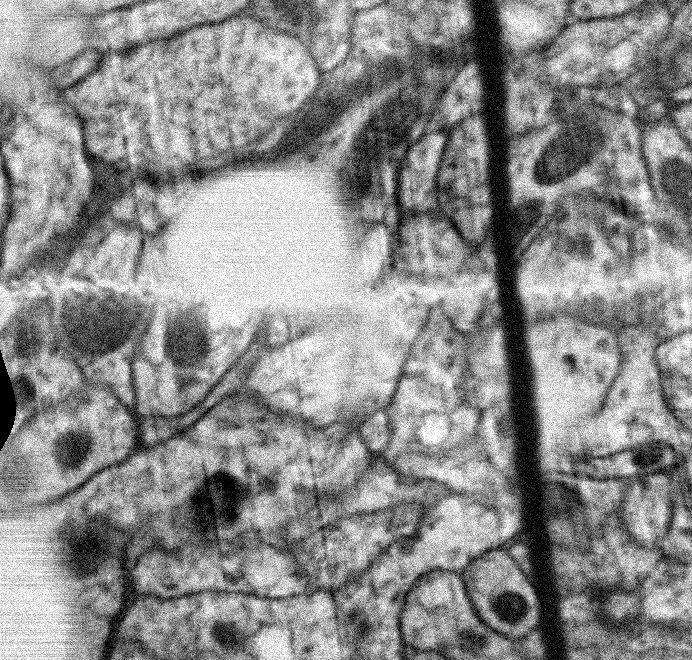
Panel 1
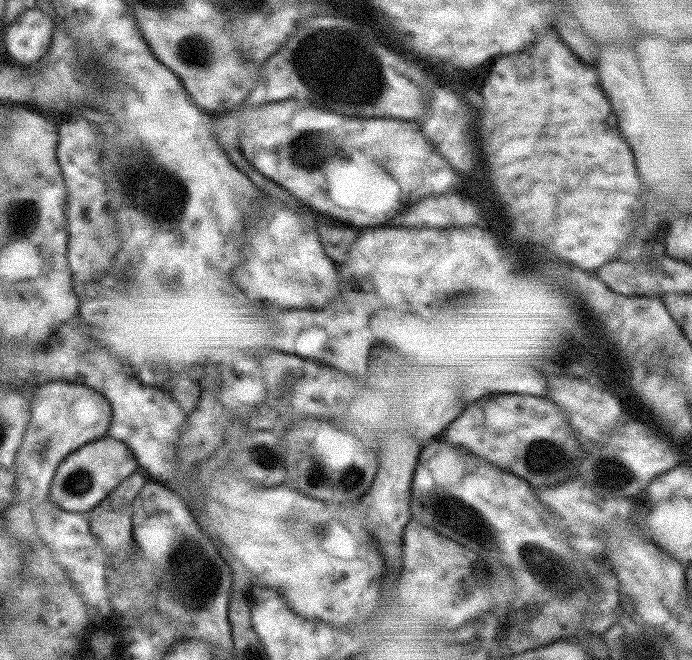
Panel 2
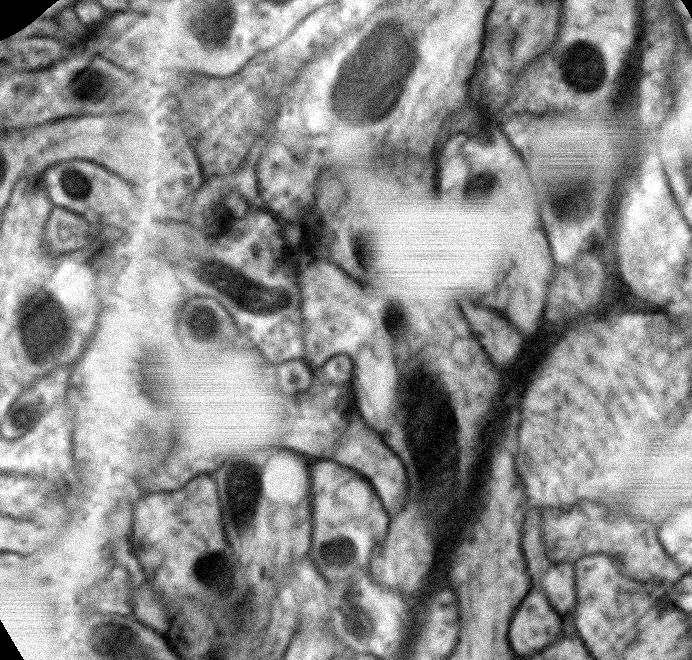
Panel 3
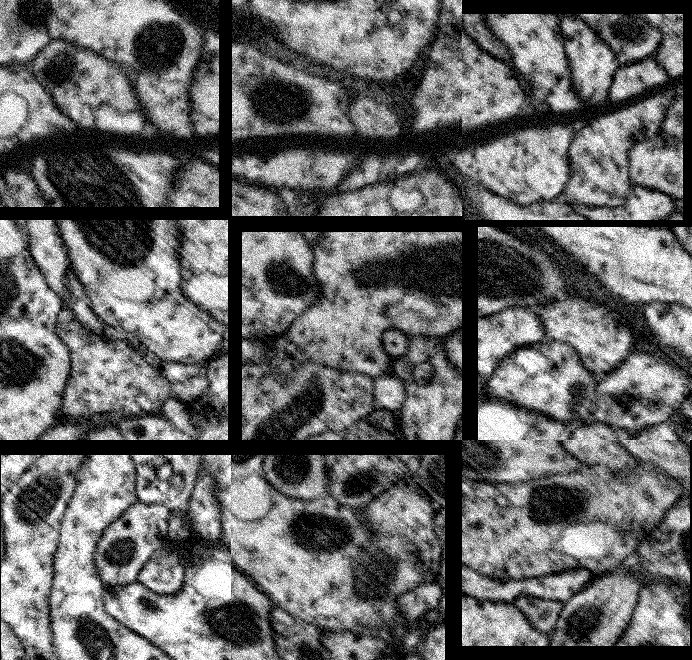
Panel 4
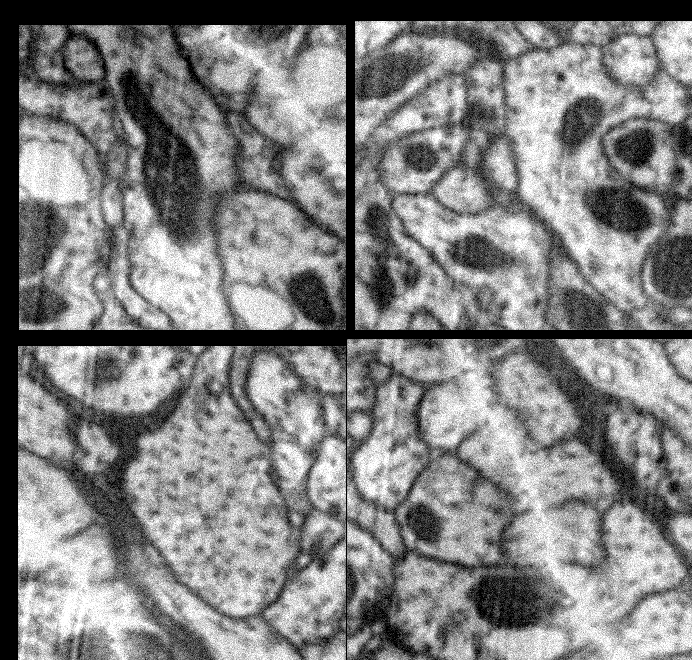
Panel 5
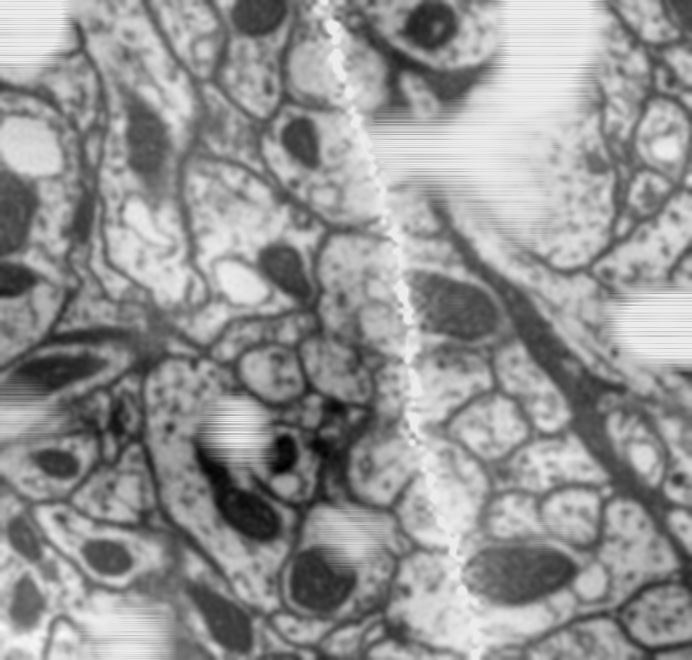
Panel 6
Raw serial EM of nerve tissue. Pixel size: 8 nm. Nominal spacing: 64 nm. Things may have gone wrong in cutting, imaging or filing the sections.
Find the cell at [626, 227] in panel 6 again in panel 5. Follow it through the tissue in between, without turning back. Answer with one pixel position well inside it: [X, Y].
[322, 531]

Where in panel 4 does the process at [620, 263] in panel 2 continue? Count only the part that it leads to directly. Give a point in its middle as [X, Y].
[643, 208]

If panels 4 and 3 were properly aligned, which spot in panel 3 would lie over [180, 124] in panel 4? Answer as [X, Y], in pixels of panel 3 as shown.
[515, 108]

